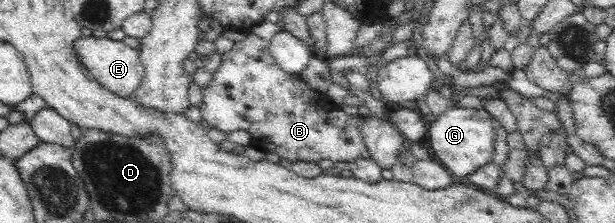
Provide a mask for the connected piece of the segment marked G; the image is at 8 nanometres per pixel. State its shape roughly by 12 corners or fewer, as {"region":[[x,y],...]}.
{"region":[[447,108],[426,137],[443,167],[467,177],[492,161],[485,110]]}

